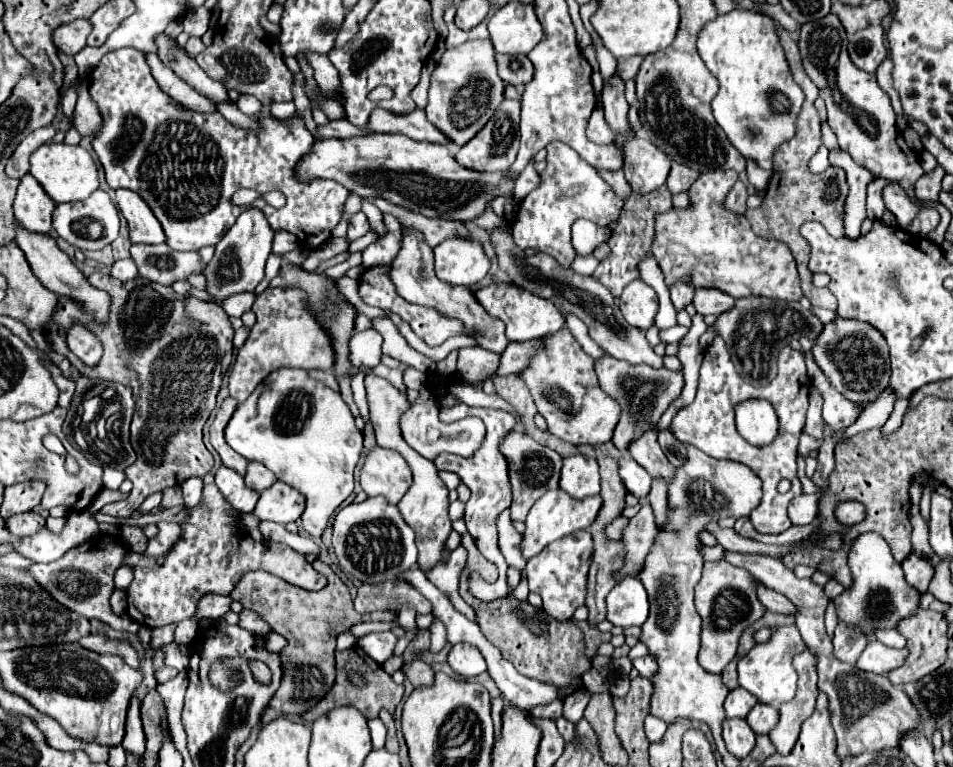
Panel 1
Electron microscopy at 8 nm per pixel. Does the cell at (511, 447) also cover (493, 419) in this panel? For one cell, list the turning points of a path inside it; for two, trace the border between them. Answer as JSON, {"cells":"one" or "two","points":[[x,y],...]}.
{"cells":"two","points":[[509,508],[512,502],[509,469],[507,468],[506,458],[502,455],[499,446],[503,438],[510,431],[517,428]]}

